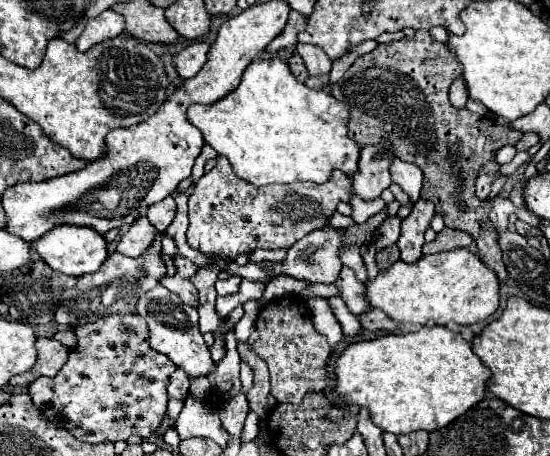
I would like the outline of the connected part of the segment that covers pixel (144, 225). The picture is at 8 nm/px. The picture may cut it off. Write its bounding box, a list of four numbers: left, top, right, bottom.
[116,216,156,258]

